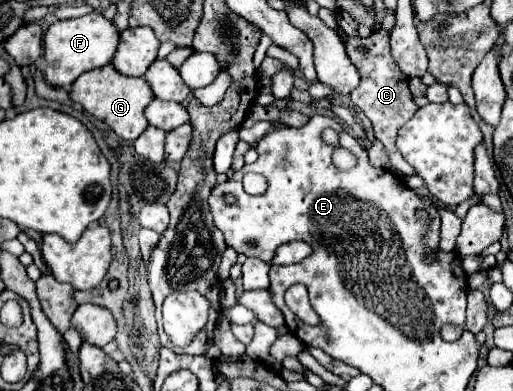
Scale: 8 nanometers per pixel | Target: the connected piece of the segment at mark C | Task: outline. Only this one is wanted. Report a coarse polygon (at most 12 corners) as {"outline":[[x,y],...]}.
{"outline":[[383,30],[349,38],[361,76],[351,102],[371,120],[389,166],[415,174],[397,152],[397,130],[413,116],[407,76]]}

